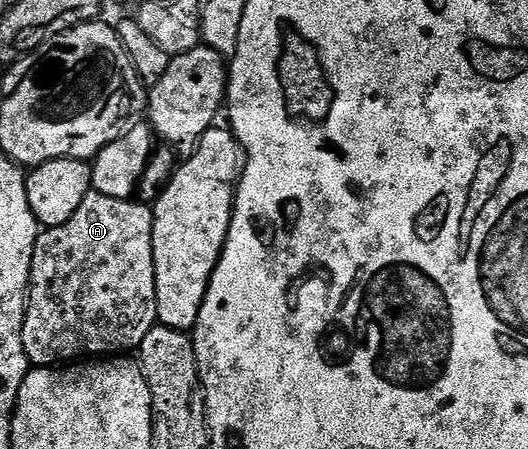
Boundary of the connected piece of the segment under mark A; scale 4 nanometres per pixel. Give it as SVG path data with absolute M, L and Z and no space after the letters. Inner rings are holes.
M92 189L68 222L39 232L21 333L25 355L33 366L51 368L89 357L128 353L144 343L144 335L158 324L153 222L149 204L138 199L112 199Z

